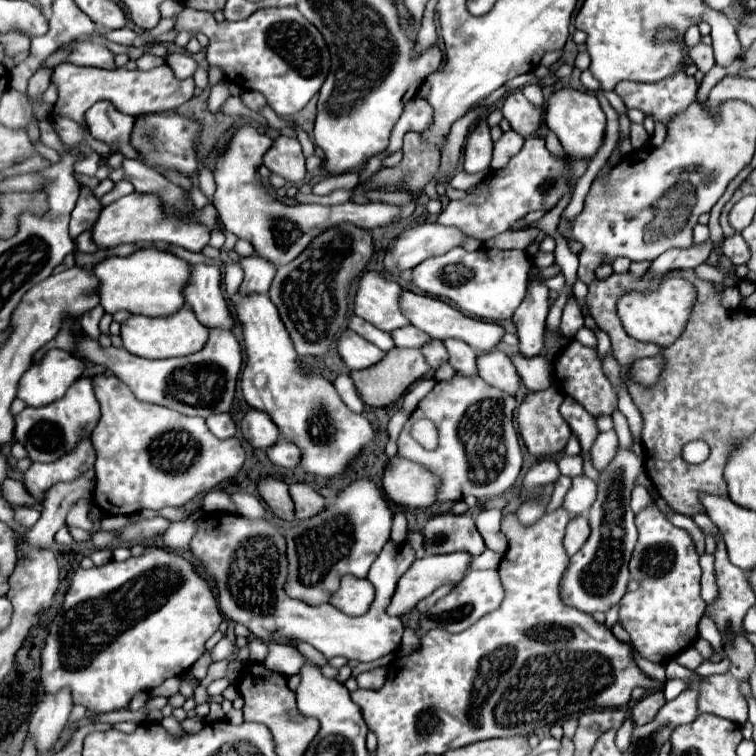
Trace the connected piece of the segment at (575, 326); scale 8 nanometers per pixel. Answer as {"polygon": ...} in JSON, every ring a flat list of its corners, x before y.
{"polygon":[[571,295,571,297,569,297,569,303,565,303,559,329,561,329,561,333,563,333,565,337,573,337,581,327,583,327,581,307,579,307,579,301,575,299,575,295]]}

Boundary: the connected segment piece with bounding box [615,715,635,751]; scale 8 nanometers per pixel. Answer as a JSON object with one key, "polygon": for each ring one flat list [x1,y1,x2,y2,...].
{"polygon":[[631,715,625,719,625,723,619,727,619,731,617,731,617,747,621,749,621,751,627,751,629,749,629,743,631,743,631,737,633,737,633,729,635,729,635,723,633,723,633,719,631,719]]}

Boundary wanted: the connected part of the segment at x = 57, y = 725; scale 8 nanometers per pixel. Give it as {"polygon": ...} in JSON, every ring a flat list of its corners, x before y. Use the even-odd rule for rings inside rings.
{"polygon":[[63,689,57,695,43,695,43,703,33,713,29,723,29,735,39,755,47,755,53,751,55,743,59,741,65,729,71,709,73,701,69,691]]}

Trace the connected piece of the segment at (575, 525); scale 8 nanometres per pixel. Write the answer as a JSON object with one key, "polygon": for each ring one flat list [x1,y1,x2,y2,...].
{"polygon":[[579,515,577,519,571,519,569,525,567,525,567,533,565,533,565,549,567,549,567,555,575,555,583,543,587,541,591,529,589,529,589,521,587,521,587,515]]}

